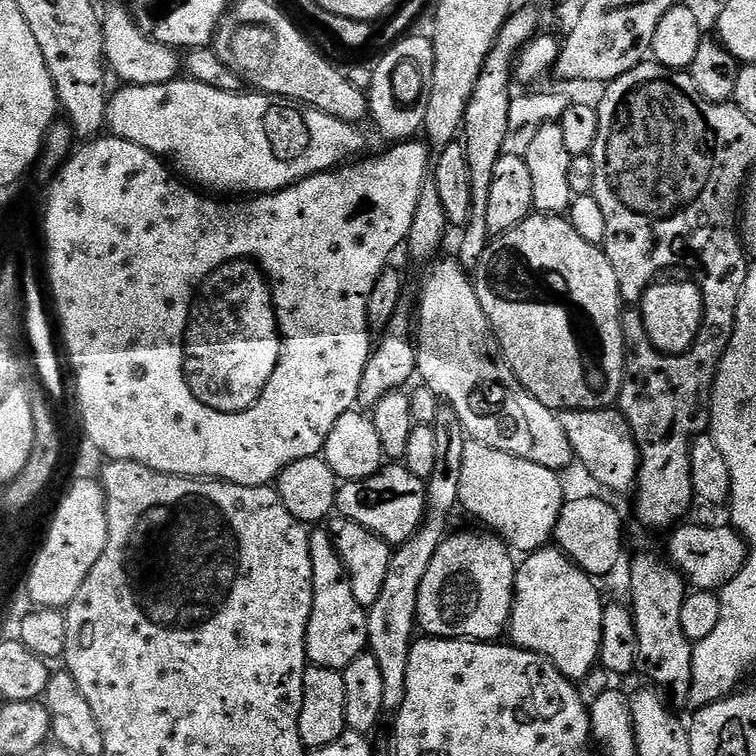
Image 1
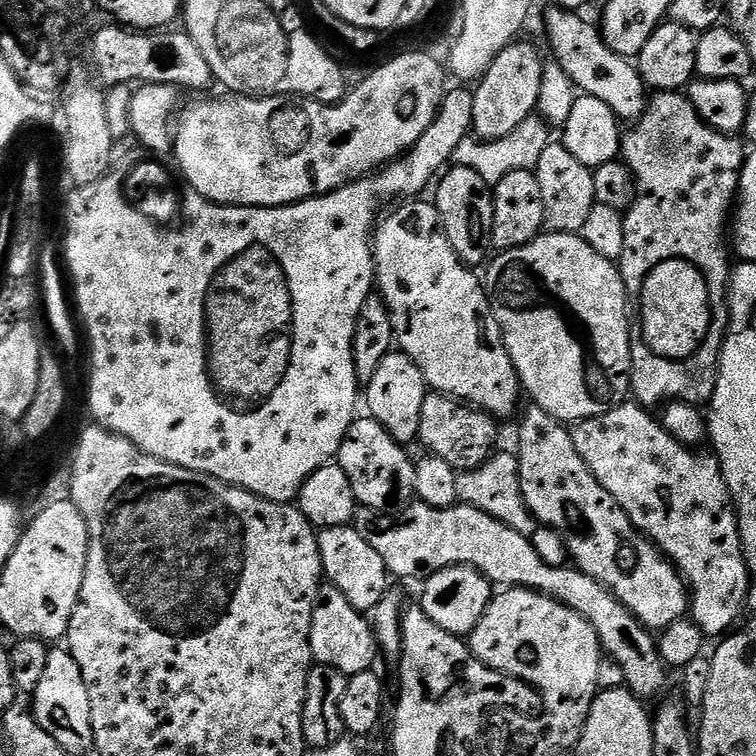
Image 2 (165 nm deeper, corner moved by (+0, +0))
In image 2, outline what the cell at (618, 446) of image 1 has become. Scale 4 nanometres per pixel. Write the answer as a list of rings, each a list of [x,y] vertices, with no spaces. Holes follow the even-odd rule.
[[[635,402],[617,404],[601,416],[579,421],[571,429],[574,446],[578,446],[578,454],[586,466],[590,466],[594,478],[602,482],[610,498],[626,510],[635,528],[680,571],[690,593],[690,618],[699,625],[705,637],[720,638],[737,623],[735,620],[739,618],[740,611],[745,611],[748,587],[754,583],[748,574],[748,563],[740,541],[736,507],[732,505],[732,495],[726,486],[719,458],[708,450],[695,456],[689,445],[675,440],[664,429],[663,423],[652,415],[649,409]]]

